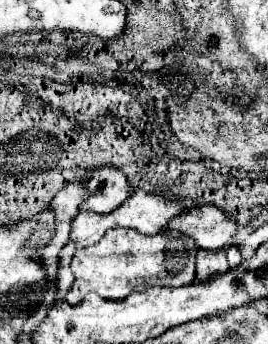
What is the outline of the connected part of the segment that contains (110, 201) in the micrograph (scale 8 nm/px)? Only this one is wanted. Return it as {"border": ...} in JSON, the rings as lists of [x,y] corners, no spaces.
{"border":[[[103,165],[89,173],[87,177],[89,197],[79,205],[79,211],[95,211],[107,215],[115,211],[129,195],[127,177],[111,165]]]}

